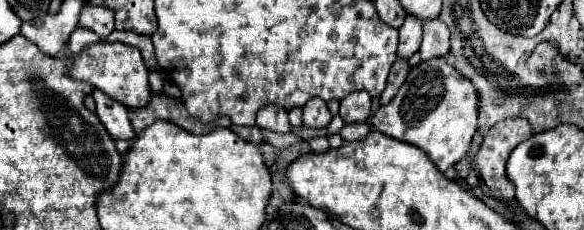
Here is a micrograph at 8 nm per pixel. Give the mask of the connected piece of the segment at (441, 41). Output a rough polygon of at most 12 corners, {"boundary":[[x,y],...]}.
{"boundary":[[436,19],[424,23],[422,61],[446,57],[450,31]]}

